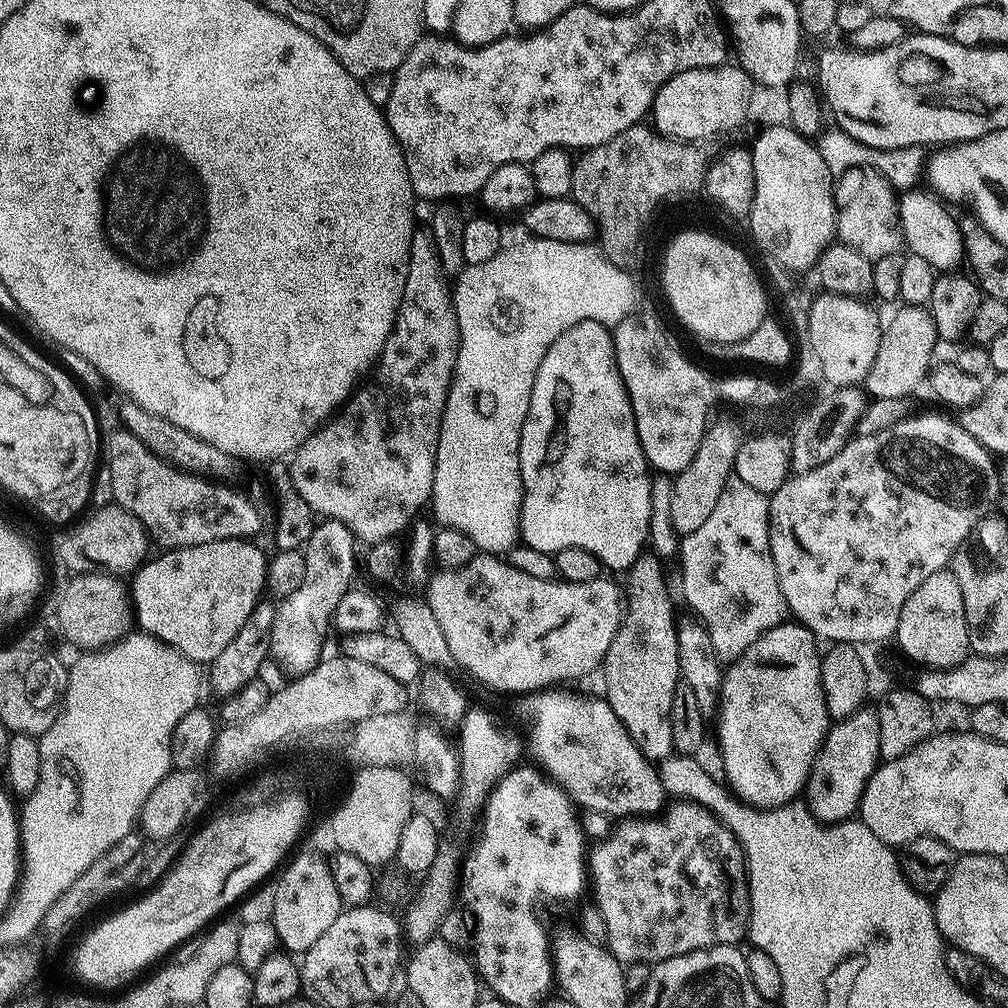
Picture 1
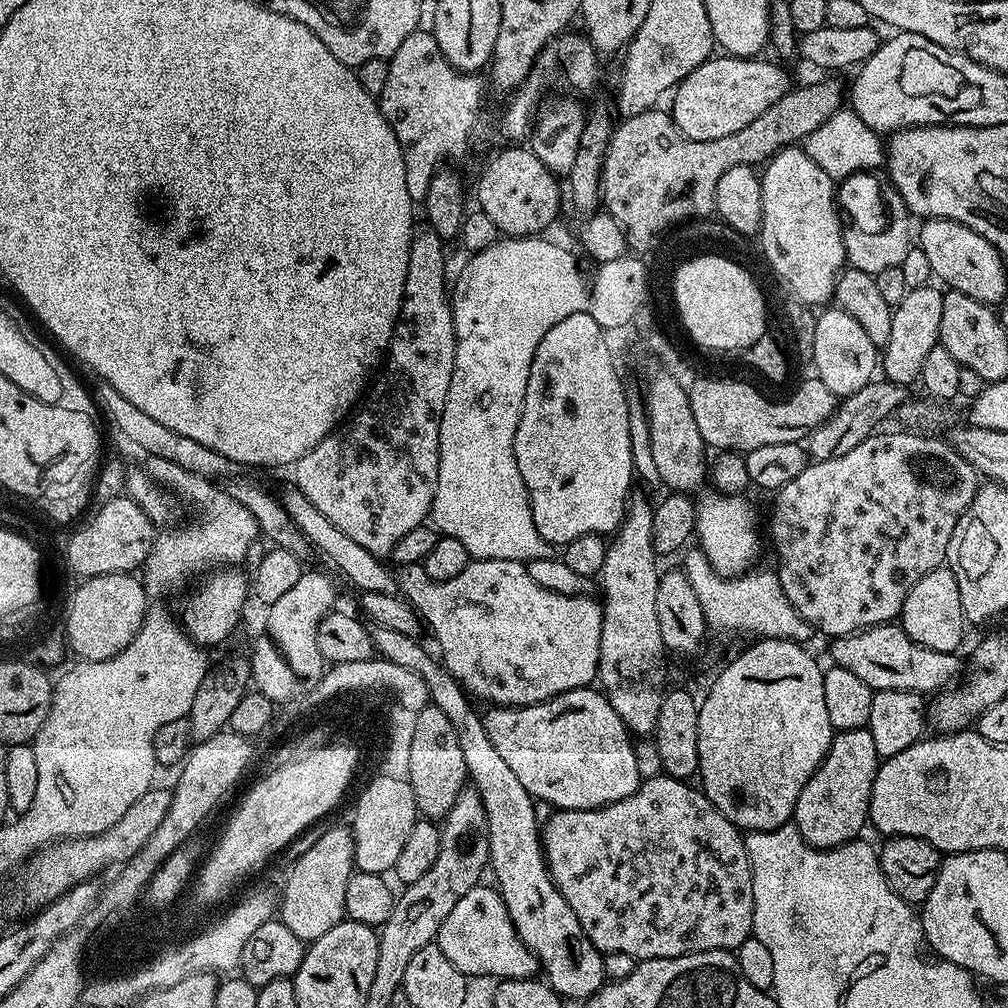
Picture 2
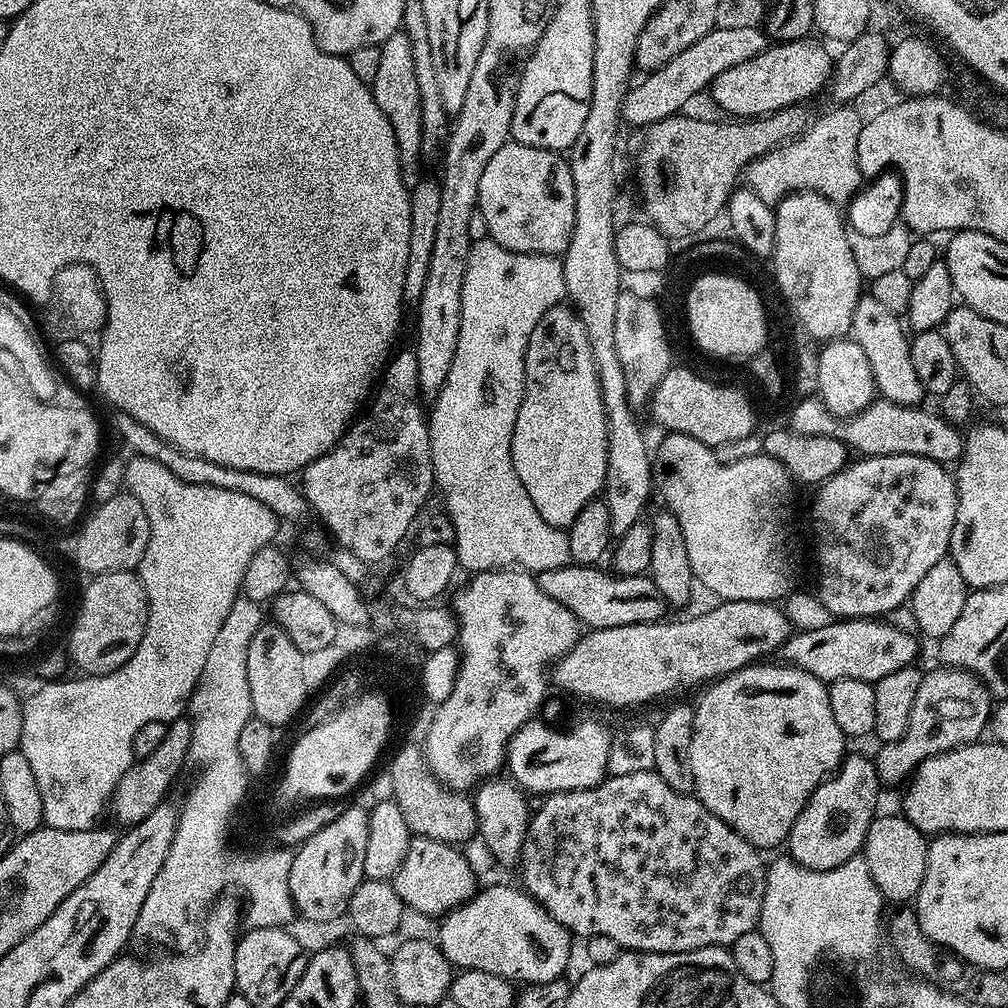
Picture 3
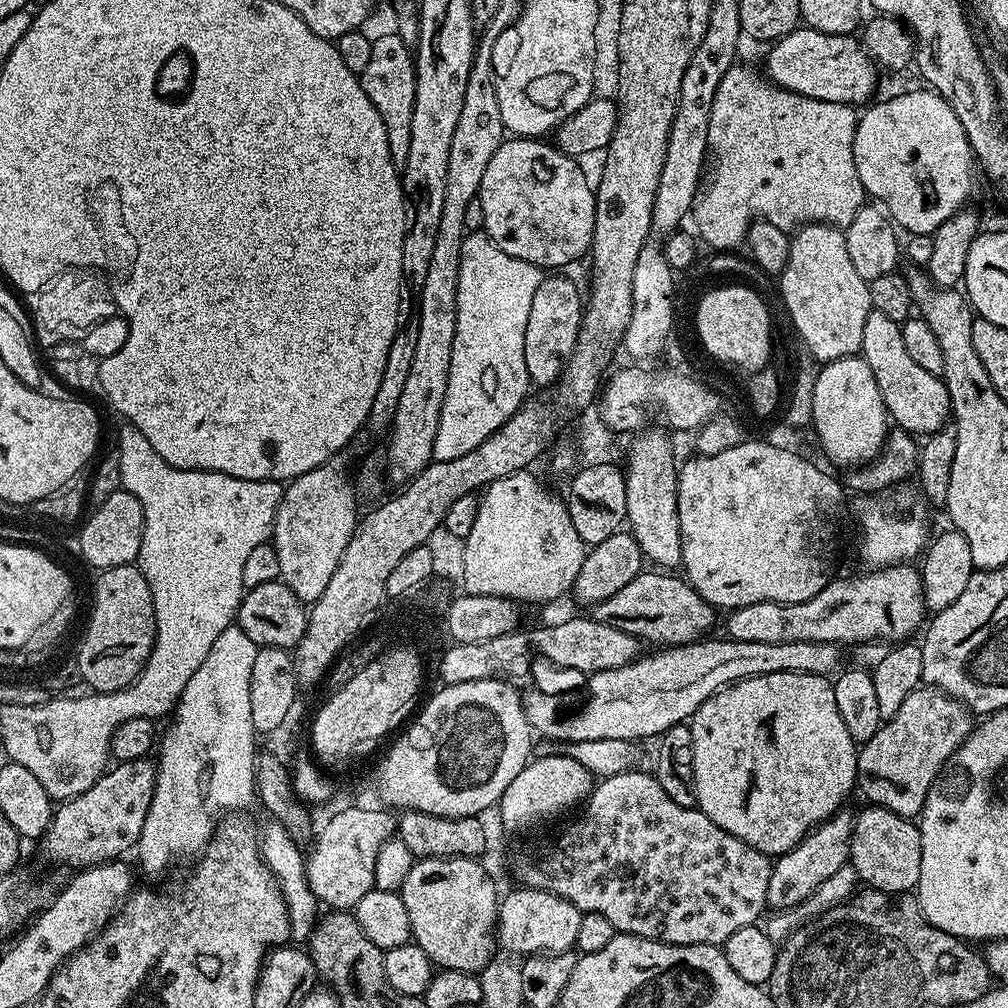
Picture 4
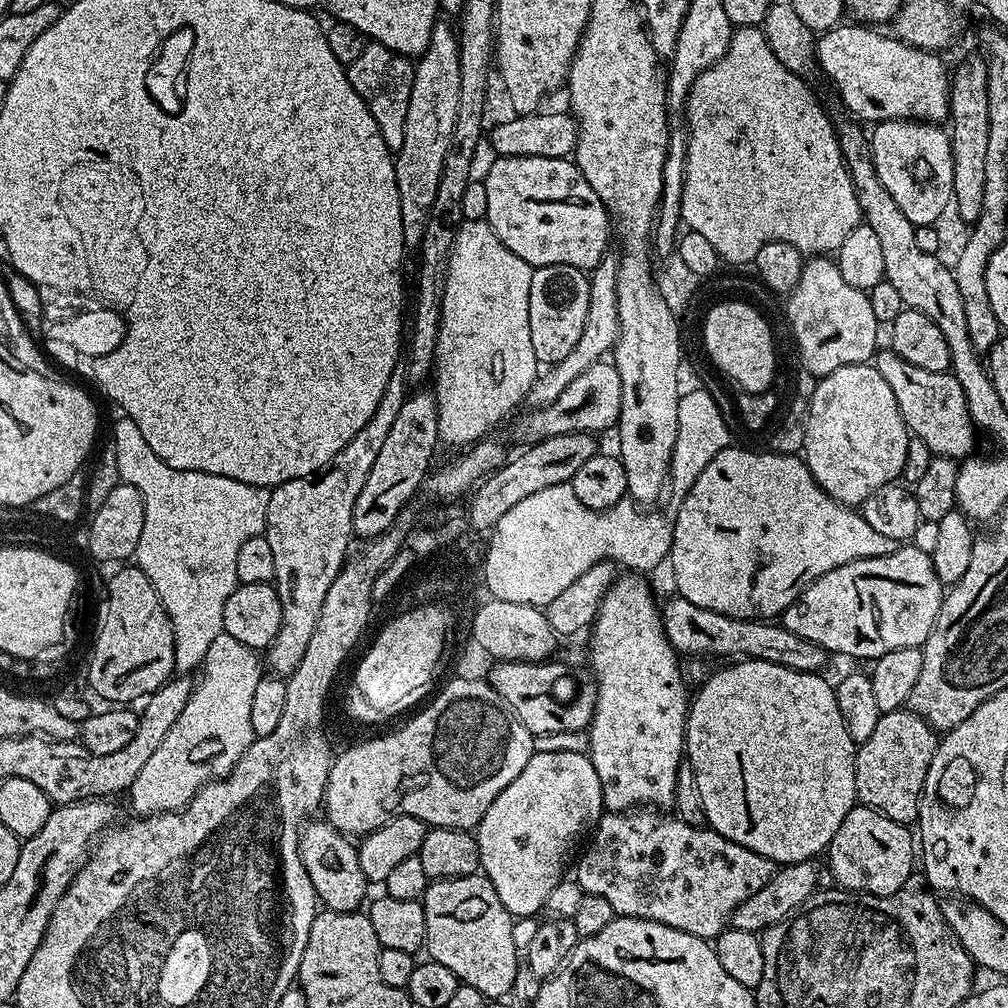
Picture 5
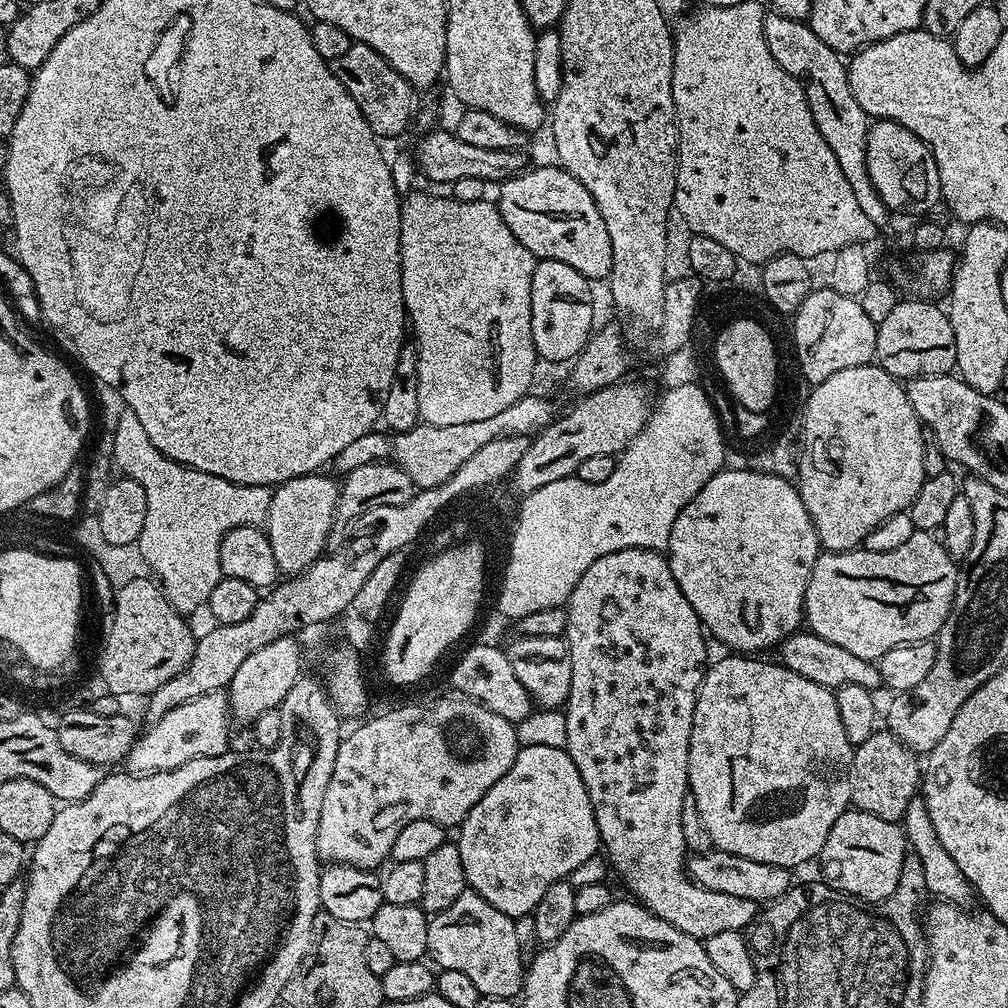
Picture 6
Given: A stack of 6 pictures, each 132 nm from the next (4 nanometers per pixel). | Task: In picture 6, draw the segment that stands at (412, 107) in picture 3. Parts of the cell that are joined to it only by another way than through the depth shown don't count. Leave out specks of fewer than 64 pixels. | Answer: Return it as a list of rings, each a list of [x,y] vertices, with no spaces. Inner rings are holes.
[[[354,42],[350,50],[346,50],[346,54],[341,54],[330,63],[334,78],[338,78],[338,82],[346,86],[346,94],[350,94],[354,102],[358,102],[358,110],[362,110],[376,137],[400,136],[407,130],[408,123],[413,123],[413,86],[406,82],[406,78],[402,78],[402,74],[398,74],[398,70],[394,70],[394,66],[390,66],[390,62],[386,62],[386,58],[382,58],[382,54],[378,54],[378,50]]]

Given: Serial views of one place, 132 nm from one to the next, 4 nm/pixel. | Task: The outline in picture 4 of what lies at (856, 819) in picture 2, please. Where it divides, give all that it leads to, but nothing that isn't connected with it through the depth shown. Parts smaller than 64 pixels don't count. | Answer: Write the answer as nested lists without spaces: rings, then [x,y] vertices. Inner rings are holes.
[[[848,810],[834,813],[828,820],[823,820],[812,829],[800,843],[795,844],[788,852],[775,857],[770,874],[770,890],[766,890],[766,902],[772,910],[796,910],[804,901],[831,878],[837,870],[846,867],[850,860],[850,842],[856,825],[855,815]]]

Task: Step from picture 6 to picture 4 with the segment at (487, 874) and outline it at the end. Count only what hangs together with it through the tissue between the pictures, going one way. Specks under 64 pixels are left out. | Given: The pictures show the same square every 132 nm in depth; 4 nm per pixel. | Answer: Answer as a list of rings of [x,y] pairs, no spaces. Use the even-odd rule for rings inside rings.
[[[566,756],[538,757],[529,759],[528,765],[506,786],[499,807],[505,826],[513,833],[524,832],[543,820],[552,820],[572,807],[583,805],[594,787],[594,777],[586,766]]]

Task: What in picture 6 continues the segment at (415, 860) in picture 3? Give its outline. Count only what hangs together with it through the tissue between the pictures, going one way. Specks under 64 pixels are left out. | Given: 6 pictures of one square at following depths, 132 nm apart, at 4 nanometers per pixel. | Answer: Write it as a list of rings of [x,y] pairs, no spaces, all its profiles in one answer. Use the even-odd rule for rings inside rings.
[[[467,890],[446,910],[433,915],[428,921],[428,950],[431,963],[437,969],[459,970],[474,981],[481,997],[497,996],[511,1000],[521,995],[524,987],[526,963],[519,957],[515,922],[502,914],[486,898]]]

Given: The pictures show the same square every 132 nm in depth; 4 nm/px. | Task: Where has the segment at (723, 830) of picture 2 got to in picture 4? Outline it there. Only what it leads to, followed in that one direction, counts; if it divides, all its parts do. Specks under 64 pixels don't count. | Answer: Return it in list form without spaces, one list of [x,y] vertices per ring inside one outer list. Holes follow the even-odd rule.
[[[628,771],[601,779],[593,787],[586,803],[579,809],[579,812],[581,811],[580,817],[545,852],[540,852],[537,856],[531,856],[528,852],[520,852],[513,860],[511,857],[512,872],[521,880],[519,883],[525,888],[553,892],[559,898],[572,902],[582,913],[597,912],[602,914],[617,933],[628,932],[632,936],[650,938],[663,944],[715,944],[723,946],[726,938],[730,938],[730,934],[734,934],[734,930],[742,930],[742,926],[757,923],[761,919],[759,916],[765,915],[768,908],[766,890],[770,890],[773,861],[766,854],[754,850],[754,846],[746,846],[746,842],[734,838],[734,834],[726,834],[726,830],[722,830],[722,826],[710,822],[710,818],[706,818],[706,814],[699,808],[678,806],[678,802],[674,802],[670,798],[670,794],[666,794],[666,790],[662,790],[662,786],[651,771],[640,771]]]

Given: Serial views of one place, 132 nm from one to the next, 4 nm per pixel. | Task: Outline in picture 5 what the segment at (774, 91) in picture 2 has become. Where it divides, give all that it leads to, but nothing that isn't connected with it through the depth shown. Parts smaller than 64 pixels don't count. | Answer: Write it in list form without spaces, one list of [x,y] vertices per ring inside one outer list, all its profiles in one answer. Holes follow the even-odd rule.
[[[841,22],[832,28],[830,31],[823,33],[816,42],[816,62],[819,71],[825,72],[828,75],[830,83],[836,87],[836,92],[840,95],[840,100],[853,112],[855,119],[860,122],[864,120],[872,120],[871,122],[879,122],[881,120],[922,120],[925,122],[944,122],[949,119],[949,103],[948,103],[948,89],[950,87],[950,72],[939,59],[941,58],[937,53],[927,52],[925,48],[915,48],[906,42],[896,39],[895,35],[887,34],[883,36],[883,31],[877,30],[872,26],[861,26],[856,22]]]

